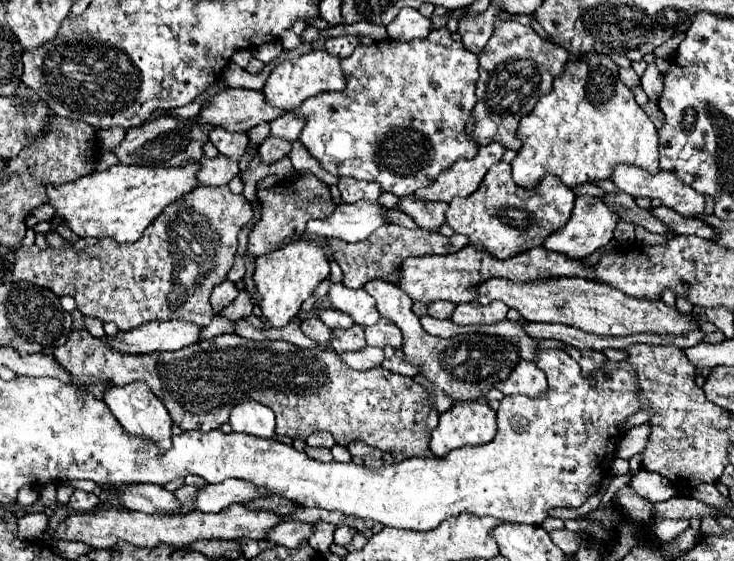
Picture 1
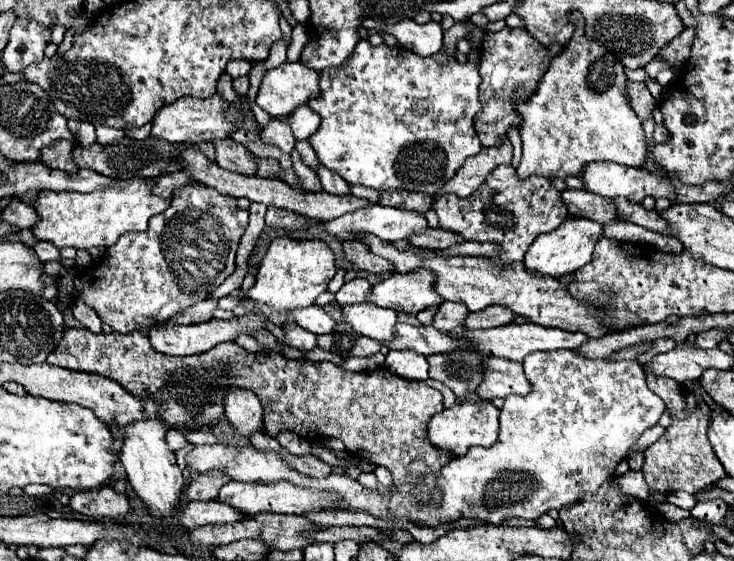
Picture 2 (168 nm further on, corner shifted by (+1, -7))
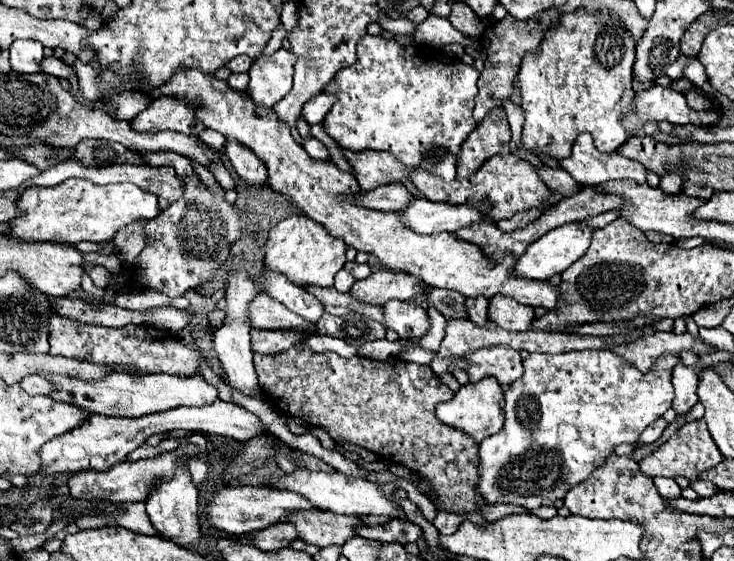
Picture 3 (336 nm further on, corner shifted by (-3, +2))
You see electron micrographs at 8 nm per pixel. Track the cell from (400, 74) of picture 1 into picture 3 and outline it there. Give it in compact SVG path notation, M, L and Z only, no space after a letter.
M364 35L358 41L358 61L350 67L340 69L334 79L324 87L326 93L336 95L336 103L322 121L324 131L346 151L388 151L408 169L430 167L432 173L444 181L456 179L456 161L462 143L476 129L472 119L474 99L478 95L476 81L480 73L474 65L462 63L458 57L448 57L442 49L398 45L394 39L384 39L382 35Z

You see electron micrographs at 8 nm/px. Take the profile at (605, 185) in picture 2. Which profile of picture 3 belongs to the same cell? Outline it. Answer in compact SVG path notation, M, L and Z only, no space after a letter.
M582 133L578 135L572 155L560 161L562 169L566 169L580 185L604 185L612 179L632 179L636 183L646 181L646 169L638 161L632 161L620 153L600 153L594 147L592 135Z

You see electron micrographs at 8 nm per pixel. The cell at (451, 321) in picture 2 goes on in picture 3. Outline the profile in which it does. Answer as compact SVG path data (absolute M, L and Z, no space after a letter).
M468 297L466 303L466 313L468 313L468 321L472 321L474 325L484 325L484 321L488 321L486 311L488 311L488 299L486 297Z

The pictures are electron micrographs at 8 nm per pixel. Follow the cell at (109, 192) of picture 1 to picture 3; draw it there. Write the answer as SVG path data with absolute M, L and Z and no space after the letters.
M68 179L56 187L28 187L20 195L18 207L22 209L22 215L10 221L10 237L70 245L76 245L78 241L110 241L120 227L136 223L138 219L154 219L160 213L158 197L132 183L100 187L84 179Z

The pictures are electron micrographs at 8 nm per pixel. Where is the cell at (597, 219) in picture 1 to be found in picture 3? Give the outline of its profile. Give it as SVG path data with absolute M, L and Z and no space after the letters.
M584 221L564 223L562 227L556 227L556 229L548 231L544 237L540 237L536 243L532 243L526 249L526 253L518 259L514 273L518 277L540 279L540 281L544 281L544 279L548 279L548 277L552 277L556 273L562 273L562 271L566 271L574 261L578 261L588 251L592 235L594 235L594 229L590 225L586 225Z

